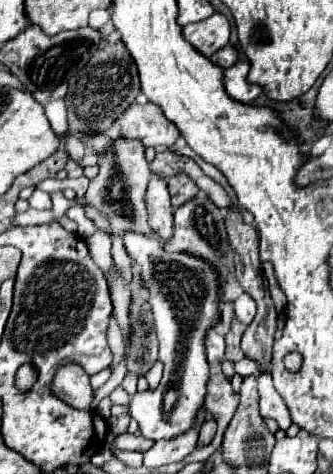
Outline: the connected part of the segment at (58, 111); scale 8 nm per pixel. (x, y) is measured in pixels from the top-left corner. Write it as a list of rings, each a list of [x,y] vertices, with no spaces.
[[[52,99],[52,101],[48,101],[46,107],[44,107],[44,111],[46,111],[46,117],[48,117],[52,129],[54,129],[60,137],[64,137],[64,133],[68,131],[64,99]]]

